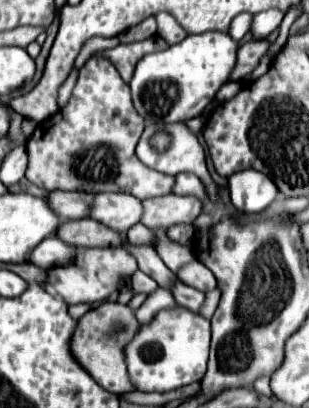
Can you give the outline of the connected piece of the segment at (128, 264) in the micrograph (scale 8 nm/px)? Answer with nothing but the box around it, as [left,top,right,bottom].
[46,246,136,304]

